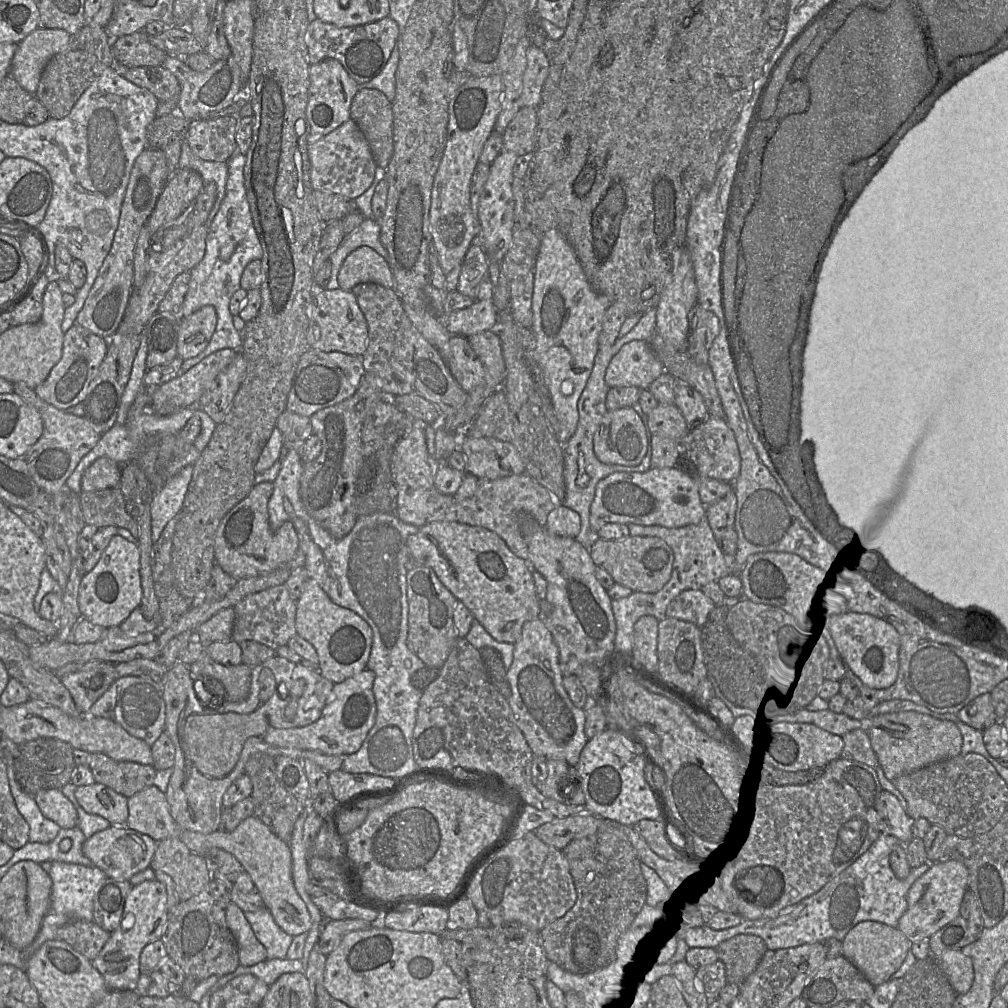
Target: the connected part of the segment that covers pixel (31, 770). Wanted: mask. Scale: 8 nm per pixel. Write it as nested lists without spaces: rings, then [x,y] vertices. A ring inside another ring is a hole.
[[[38,738],[18,745],[12,766],[15,778],[22,790],[32,797],[43,790],[61,790],[63,786],[71,782],[71,775],[76,767],[73,750],[68,743],[57,738]]]

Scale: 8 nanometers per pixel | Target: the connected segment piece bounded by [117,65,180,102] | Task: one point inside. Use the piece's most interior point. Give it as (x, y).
(158, 80)

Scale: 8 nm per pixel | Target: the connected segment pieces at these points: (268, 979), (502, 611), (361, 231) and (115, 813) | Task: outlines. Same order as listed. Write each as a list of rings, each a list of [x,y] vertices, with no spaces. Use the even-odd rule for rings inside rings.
[[[266,959],[256,965],[244,967],[239,965],[237,969],[220,978],[214,985],[213,989],[219,989],[225,986],[229,981],[242,974],[252,974],[259,978],[267,985],[274,983],[282,974],[285,973],[305,973],[304,966],[301,960],[290,959]]]
[[[436,521],[426,524],[419,528],[418,532],[407,538],[407,548],[409,557],[414,558],[418,562],[418,566],[424,566],[432,570],[440,582],[452,593],[458,602],[462,602],[464,606],[471,612],[474,619],[478,621],[487,633],[496,641],[501,643],[515,644],[521,637],[522,626],[525,622],[540,617],[540,600],[537,597],[535,584],[532,577],[532,570],[535,570],[530,564],[517,557],[508,548],[506,543],[493,531],[480,526],[471,526],[458,522]]]
[[[364,218],[352,233],[343,238],[339,247],[330,256],[331,277],[326,286],[327,290],[339,288],[338,273],[342,263],[351,252],[362,246],[372,248],[387,261],[387,252],[380,241],[380,225],[374,218]]]
[[[97,782],[78,786],[74,793],[78,803],[87,813],[105,818],[111,826],[126,825],[128,798],[125,796]]]

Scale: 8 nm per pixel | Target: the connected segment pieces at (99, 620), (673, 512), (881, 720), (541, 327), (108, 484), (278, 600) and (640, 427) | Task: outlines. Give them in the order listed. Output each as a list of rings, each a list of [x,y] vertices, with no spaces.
[[[116,534],[111,538],[96,566],[85,573],[81,581],[78,605],[82,617],[107,629],[120,626],[134,609],[140,607],[142,597],[139,547]]]
[[[680,467],[650,468],[646,472],[615,472],[596,485],[590,508],[590,525],[598,533],[607,523],[659,525],[678,528],[698,524],[706,516],[696,477]]]
[[[914,711],[873,716],[868,735],[879,765],[890,781],[935,762],[956,757],[961,754],[963,745],[963,736],[955,723]]]
[[[558,230],[542,234],[536,259],[532,296],[533,324],[530,328],[535,337],[533,358],[543,371],[555,415],[558,419],[558,440],[566,443],[575,433],[579,421],[578,400],[591,374],[599,349],[599,336],[603,318],[611,300],[596,293],[590,286],[572,246]]]
[[[108,457],[96,459],[83,473],[82,492],[92,492],[119,487],[121,466]]]
[[[285,584],[250,594],[235,605],[235,620],[232,640],[240,644],[243,641],[255,641],[277,650],[286,646],[296,632],[296,604]]]
[[[633,407],[607,411],[593,438],[594,453],[605,464],[637,466],[647,446],[646,428]]]

